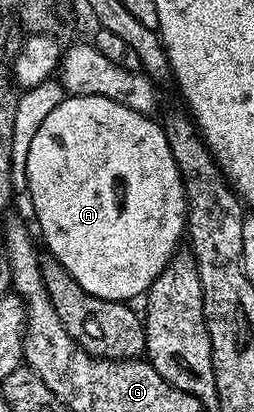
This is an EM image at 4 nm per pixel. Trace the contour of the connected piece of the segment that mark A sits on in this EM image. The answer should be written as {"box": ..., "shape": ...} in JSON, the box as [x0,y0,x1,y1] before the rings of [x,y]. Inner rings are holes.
{"box":[22,96,188,301],"shape":[[[68,96],[46,118],[42,126],[38,126],[38,134],[30,142],[30,154],[22,157],[24,176],[28,179],[28,196],[32,199],[32,212],[36,215],[36,224],[40,227],[40,236],[44,239],[47,255],[54,257],[90,294],[107,300],[135,301],[135,296],[143,297],[148,287],[162,274],[162,270],[170,262],[172,253],[181,247],[180,236],[186,232],[188,199],[184,196],[184,187],[178,166],[174,162],[174,154],[170,154],[170,142],[166,138],[163,127],[152,121],[151,115],[135,112],[118,102],[110,102],[110,98],[101,96]]]}

